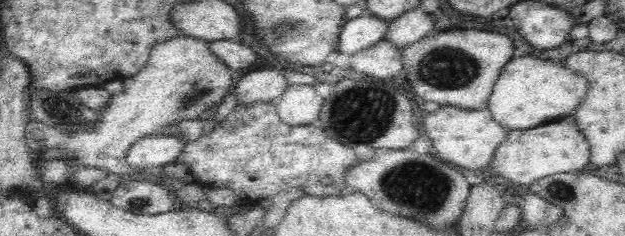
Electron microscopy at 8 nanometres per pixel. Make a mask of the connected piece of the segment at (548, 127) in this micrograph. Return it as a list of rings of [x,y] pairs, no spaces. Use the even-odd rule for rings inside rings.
[[[571,116],[529,129],[513,129],[497,147],[485,175],[505,181],[508,187],[531,185],[540,177],[579,172],[589,164],[589,142]]]

